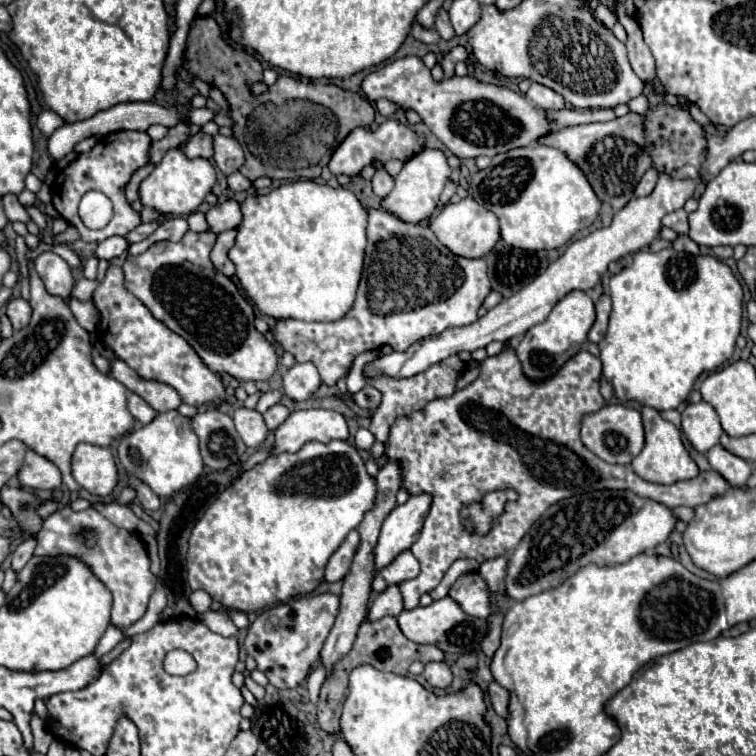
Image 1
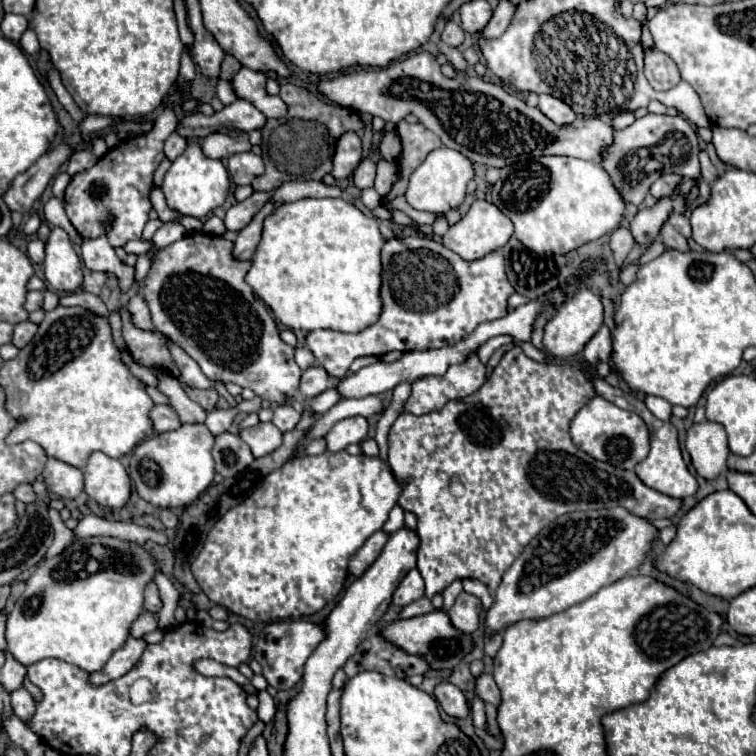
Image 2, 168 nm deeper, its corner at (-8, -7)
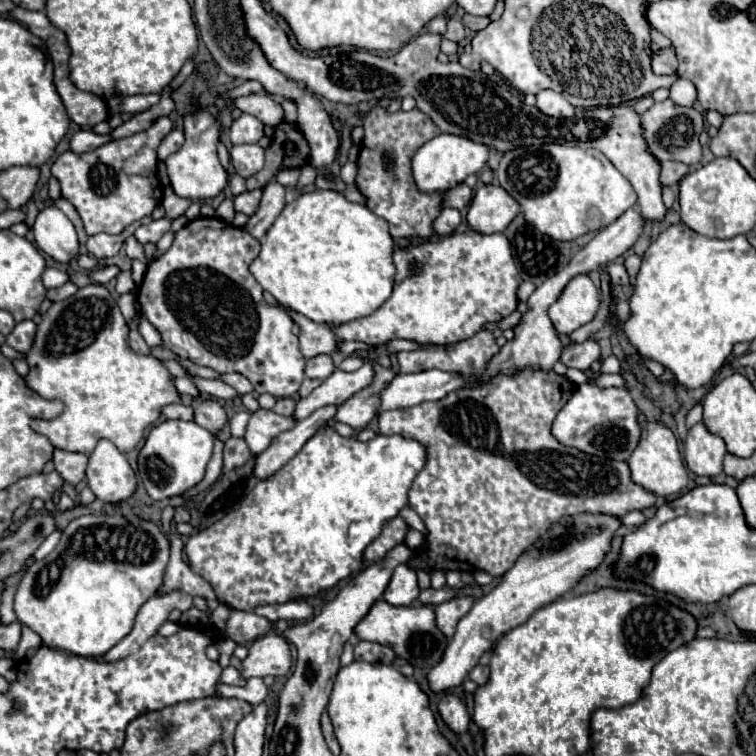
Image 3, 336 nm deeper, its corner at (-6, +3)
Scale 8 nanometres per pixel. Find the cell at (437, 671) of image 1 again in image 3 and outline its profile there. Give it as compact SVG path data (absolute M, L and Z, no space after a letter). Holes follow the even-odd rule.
M452 691L444 693L444 697L438 703L438 711L440 711L442 719L450 725L452 731L456 731L456 733L462 735L468 729L470 715L466 711L466 705Z

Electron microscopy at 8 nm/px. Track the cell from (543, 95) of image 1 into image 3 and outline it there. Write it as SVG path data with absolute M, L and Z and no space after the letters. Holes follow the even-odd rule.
M540 91L536 95L536 107L550 115L550 117L574 117L574 107L560 95L560 93L554 93L554 91Z

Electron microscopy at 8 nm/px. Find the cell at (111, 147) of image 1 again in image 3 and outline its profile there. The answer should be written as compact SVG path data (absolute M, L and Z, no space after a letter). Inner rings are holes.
M160 117L146 131L132 137L110 141L90 153L62 153L52 165L52 175L62 185L62 197L68 199L84 221L86 233L122 233L134 221L148 217L162 201L162 189L156 179L156 149L162 137L172 129L170 117Z

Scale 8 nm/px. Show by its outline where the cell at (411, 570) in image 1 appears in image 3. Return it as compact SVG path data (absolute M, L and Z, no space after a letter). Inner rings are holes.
M398 565L384 591L384 599L390 605L402 607L402 605L410 605L418 597L418 593L420 593L420 587L416 581L416 571L410 569L408 565Z

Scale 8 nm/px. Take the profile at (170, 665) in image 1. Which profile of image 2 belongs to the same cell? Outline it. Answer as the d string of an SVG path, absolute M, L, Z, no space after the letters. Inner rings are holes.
M200 659L196 661L196 671L206 675L206 677L228 677L232 681L236 681L238 685L246 685L248 679L236 669L236 667L228 667L228 665L222 665L214 659Z

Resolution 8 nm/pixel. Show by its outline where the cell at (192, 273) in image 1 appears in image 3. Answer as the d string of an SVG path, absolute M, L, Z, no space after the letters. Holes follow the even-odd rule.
M198 217L188 221L174 237L172 247L154 259L138 289L142 315L162 333L166 347L182 359L216 369L218 373L242 373L258 393L270 393L276 399L290 397L304 379L304 363L298 349L298 337L292 333L292 317L262 297L262 287L248 271L250 261L260 253L260 241L244 229L232 227L218 217Z

